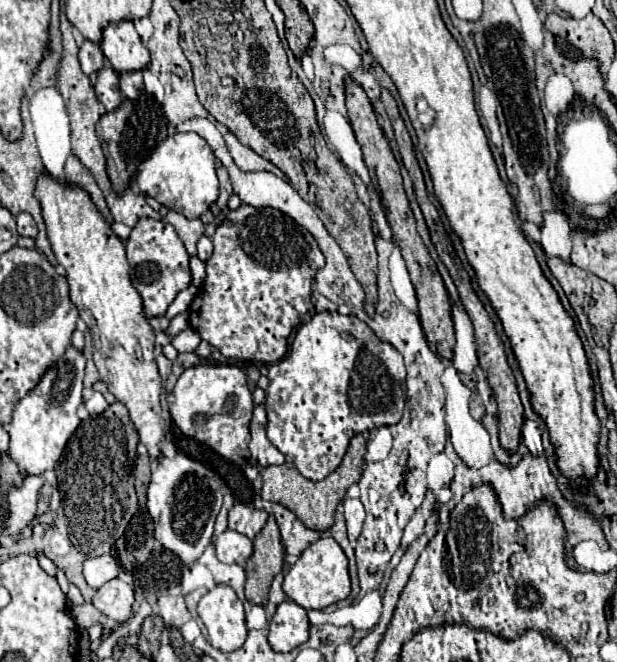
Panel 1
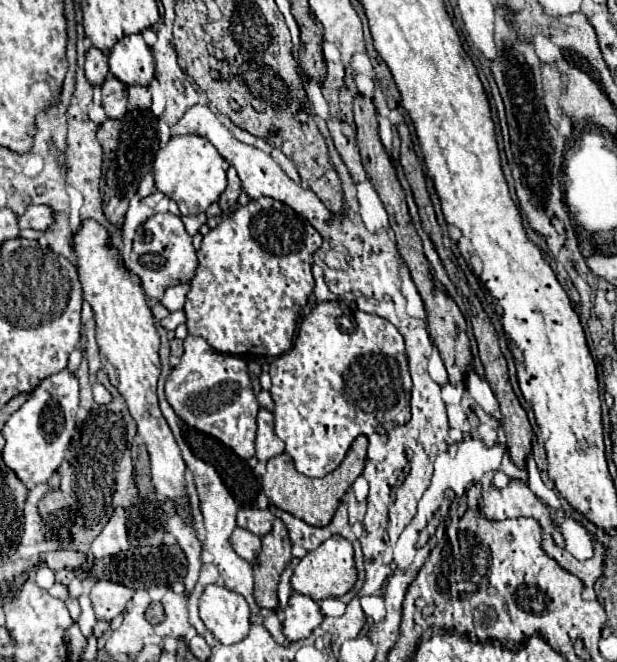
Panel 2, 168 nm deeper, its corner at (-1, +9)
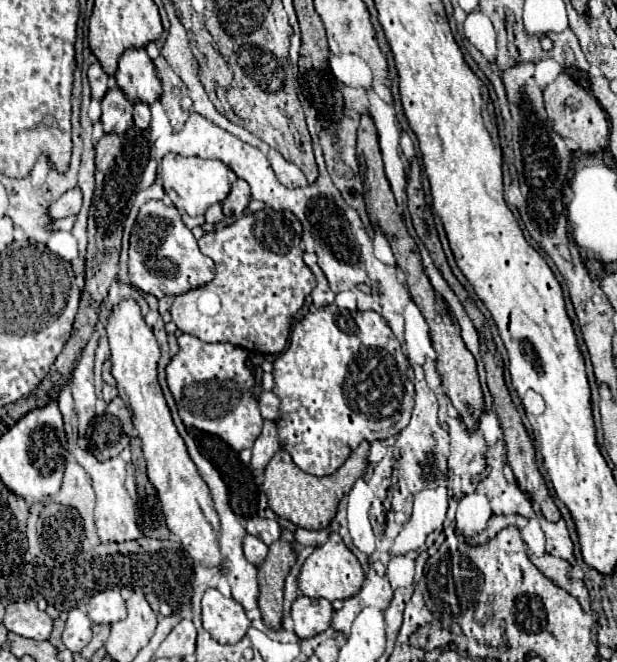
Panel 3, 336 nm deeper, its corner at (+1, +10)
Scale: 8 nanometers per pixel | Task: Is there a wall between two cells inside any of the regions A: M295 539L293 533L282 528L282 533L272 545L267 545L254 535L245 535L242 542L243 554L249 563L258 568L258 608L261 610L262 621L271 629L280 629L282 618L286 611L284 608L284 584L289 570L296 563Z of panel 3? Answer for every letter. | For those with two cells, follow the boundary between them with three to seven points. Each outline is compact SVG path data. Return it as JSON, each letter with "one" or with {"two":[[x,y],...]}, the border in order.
{"A":{"two":[[268,546],[267,553],[256,566]]}}

